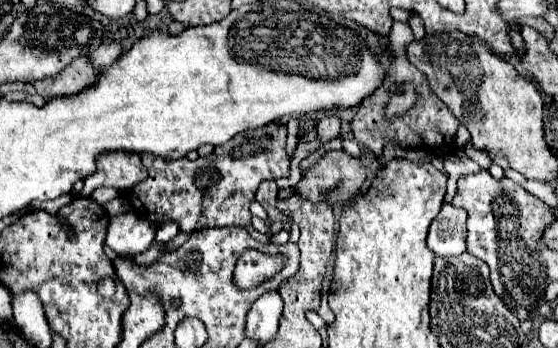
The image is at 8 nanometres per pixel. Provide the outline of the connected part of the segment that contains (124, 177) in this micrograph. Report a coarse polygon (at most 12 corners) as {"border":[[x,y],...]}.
{"border":[[109,151],[83,181],[89,197],[103,185],[129,189],[147,179],[139,155]]}

